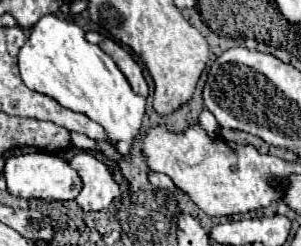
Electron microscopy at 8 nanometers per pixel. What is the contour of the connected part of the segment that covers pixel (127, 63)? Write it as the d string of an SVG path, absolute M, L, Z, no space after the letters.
M95 31L85 33L85 39L87 39L89 43L99 45L99 47L101 47L101 49L103 49L103 51L115 61L115 65L117 65L117 67L121 69L121 73L127 77L131 89L133 89L137 95L147 97L149 89L147 89L145 77L143 77L143 69L137 65L137 61L135 61L135 59L133 59L133 57L131 57L121 45L117 45L115 41L111 41L111 39L107 39L107 37L95 33Z

